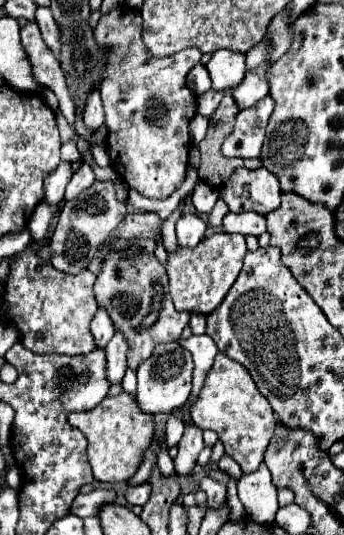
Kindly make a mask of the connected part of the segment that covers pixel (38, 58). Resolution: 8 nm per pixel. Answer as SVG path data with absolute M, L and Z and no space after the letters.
M27 22L21 28L21 44L33 64L33 76L39 84L51 88L59 98L59 110L69 124L75 124L75 106L65 88L65 76L61 66L53 54L53 50L43 42L39 26L35 22Z

